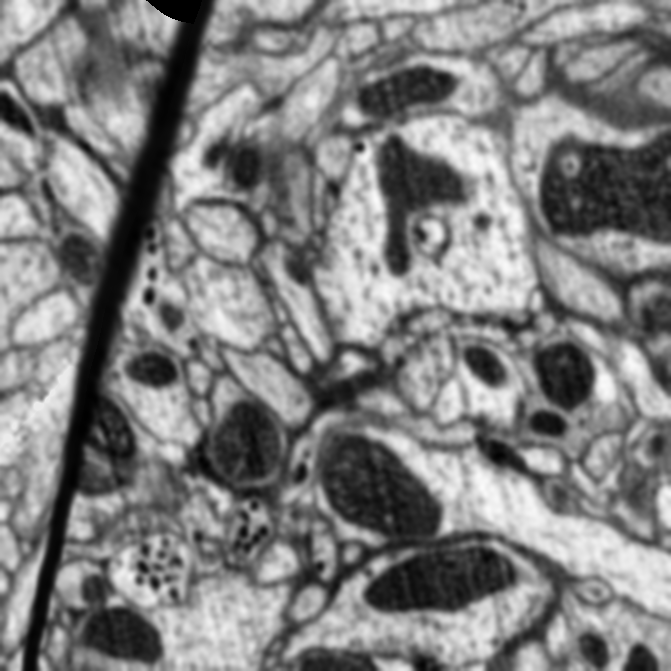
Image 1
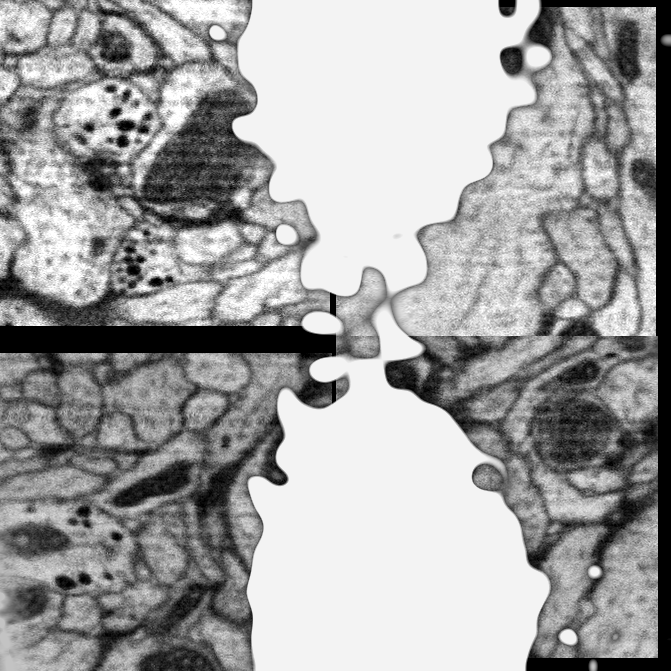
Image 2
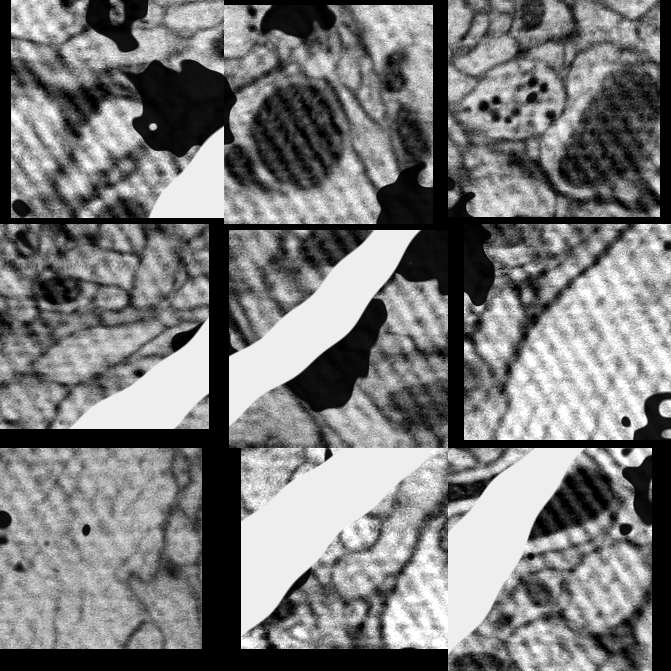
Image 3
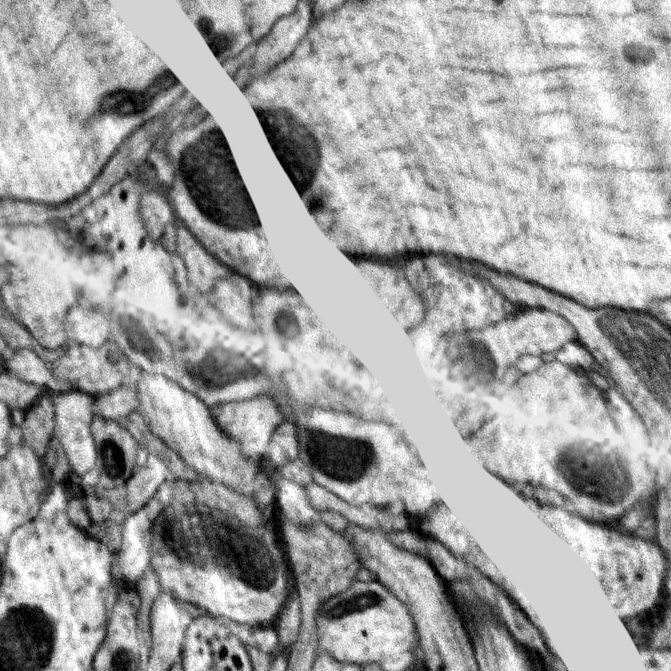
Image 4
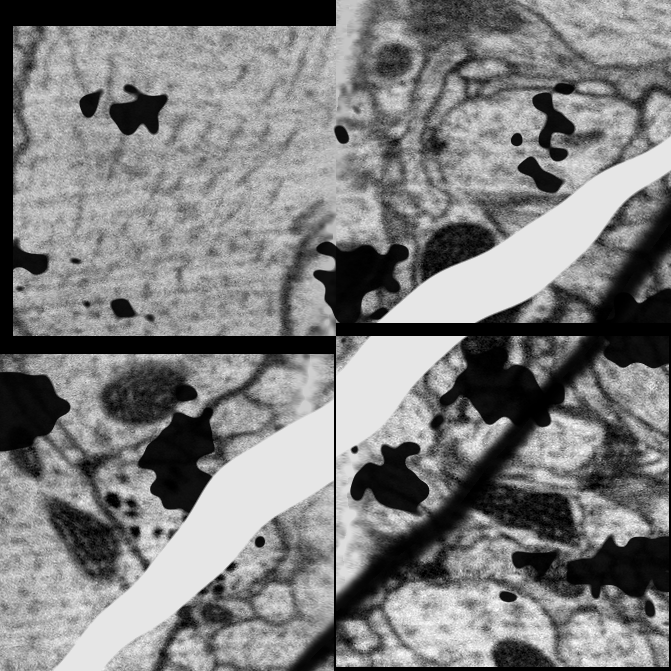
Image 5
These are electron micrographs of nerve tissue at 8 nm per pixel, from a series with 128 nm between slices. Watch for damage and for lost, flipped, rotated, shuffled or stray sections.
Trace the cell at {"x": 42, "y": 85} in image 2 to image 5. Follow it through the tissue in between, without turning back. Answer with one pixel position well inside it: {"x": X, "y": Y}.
{"x": 618, "y": 529}

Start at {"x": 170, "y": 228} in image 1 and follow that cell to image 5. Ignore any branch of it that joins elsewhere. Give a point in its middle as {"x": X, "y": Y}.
{"x": 278, "y": 383}

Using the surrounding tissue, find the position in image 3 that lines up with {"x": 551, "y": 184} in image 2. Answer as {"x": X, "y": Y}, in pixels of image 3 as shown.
{"x": 127, "y": 528}

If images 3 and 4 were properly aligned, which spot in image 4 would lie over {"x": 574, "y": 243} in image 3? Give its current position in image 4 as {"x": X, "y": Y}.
{"x": 467, "y": 286}

